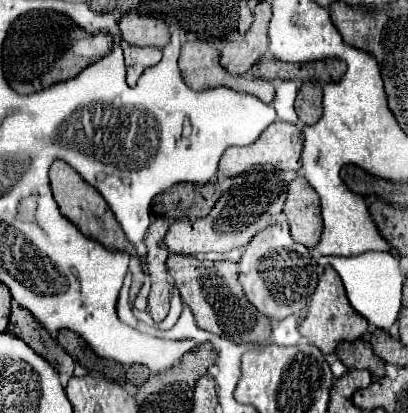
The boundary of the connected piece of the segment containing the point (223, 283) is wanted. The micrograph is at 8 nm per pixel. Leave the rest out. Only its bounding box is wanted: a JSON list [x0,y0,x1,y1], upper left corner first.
[168,255,270,343]

